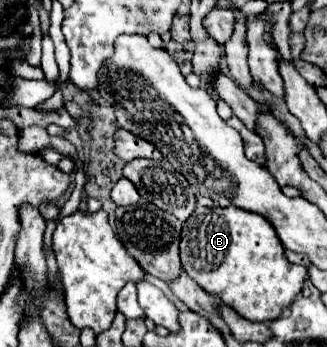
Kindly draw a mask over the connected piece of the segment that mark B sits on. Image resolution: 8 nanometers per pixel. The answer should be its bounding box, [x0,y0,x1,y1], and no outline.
[180,206,308,322]

